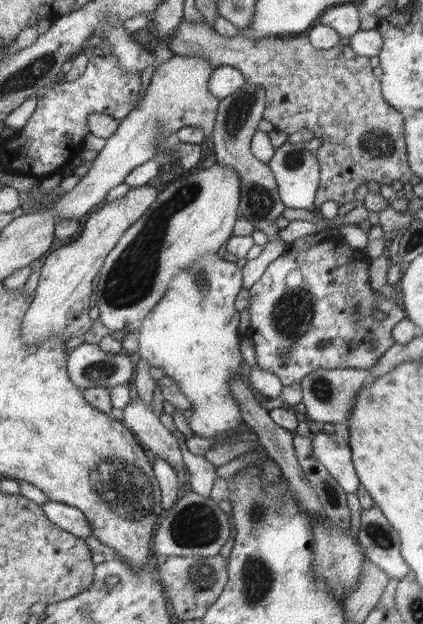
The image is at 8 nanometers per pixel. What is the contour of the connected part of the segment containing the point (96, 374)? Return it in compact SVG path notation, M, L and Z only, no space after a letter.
M84 341L68 355L69 378L83 392L91 387L110 389L126 384L132 371L135 371L135 365L128 357L102 351L99 344Z

